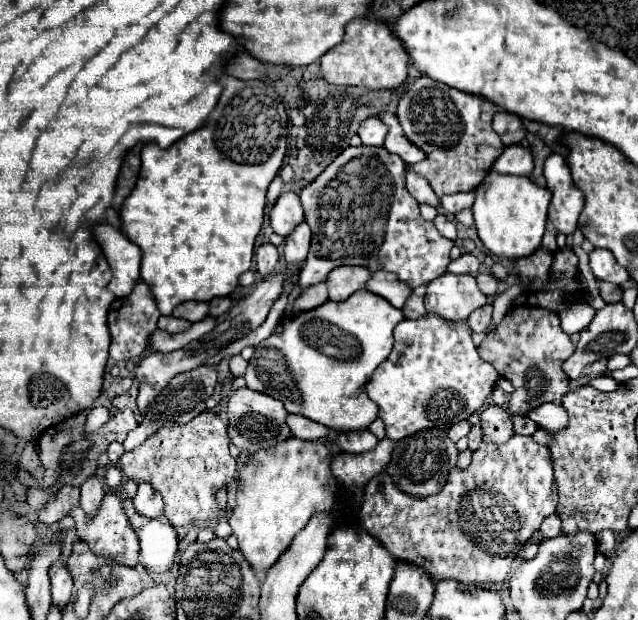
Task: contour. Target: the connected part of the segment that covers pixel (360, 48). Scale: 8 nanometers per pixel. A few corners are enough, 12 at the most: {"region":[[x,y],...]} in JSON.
{"region":[[376,19],[346,23],[324,53],[332,85],[396,89],[408,55]]}

